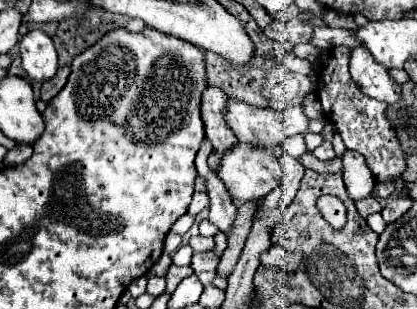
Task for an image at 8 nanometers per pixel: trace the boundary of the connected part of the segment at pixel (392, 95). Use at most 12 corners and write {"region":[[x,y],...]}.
{"region":[[364,47],[350,49],[350,75],[368,97],[396,103],[400,87]]}

